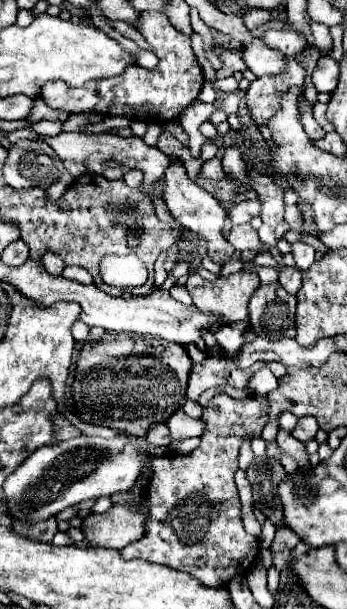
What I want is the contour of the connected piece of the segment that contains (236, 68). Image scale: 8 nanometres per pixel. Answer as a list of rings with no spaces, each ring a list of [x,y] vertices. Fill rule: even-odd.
[[[243,46],[237,50],[227,50],[227,52],[219,52],[221,60],[223,60],[223,68],[217,72],[217,78],[227,78],[233,76],[235,72],[245,72],[247,64],[243,62]]]

